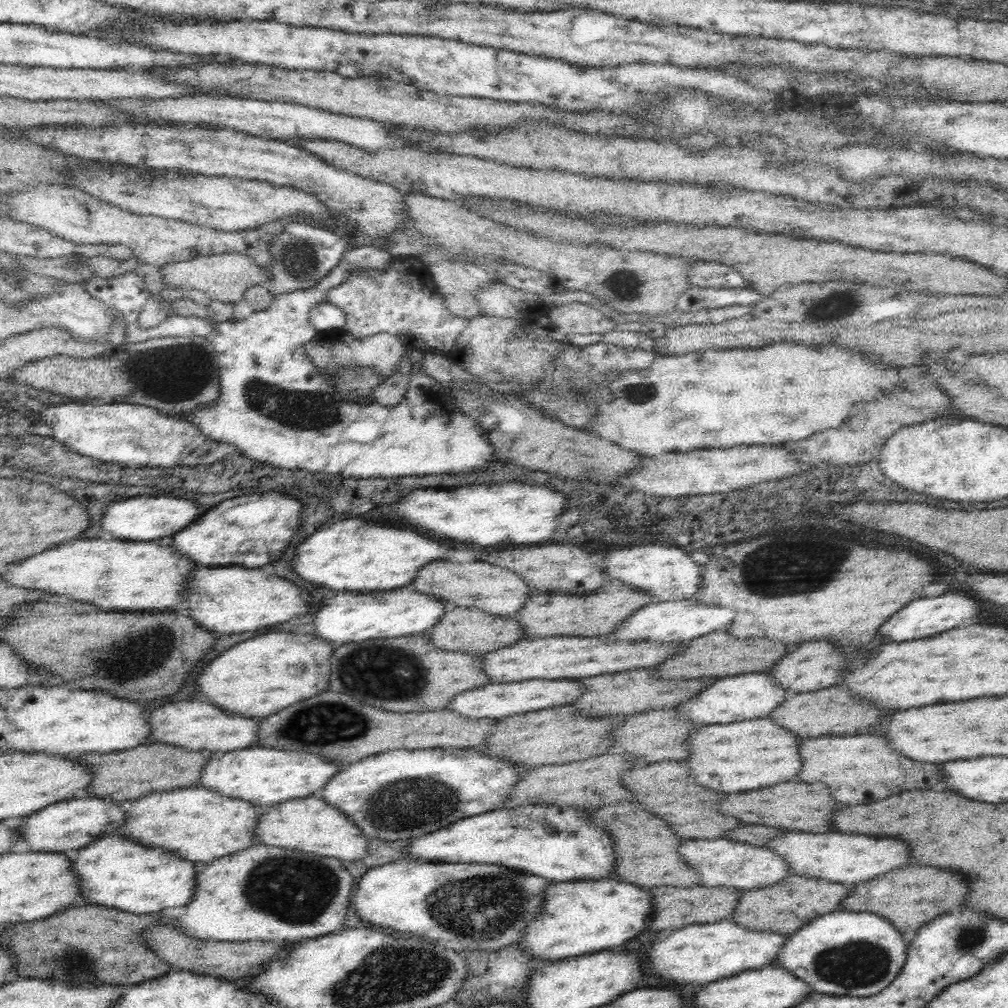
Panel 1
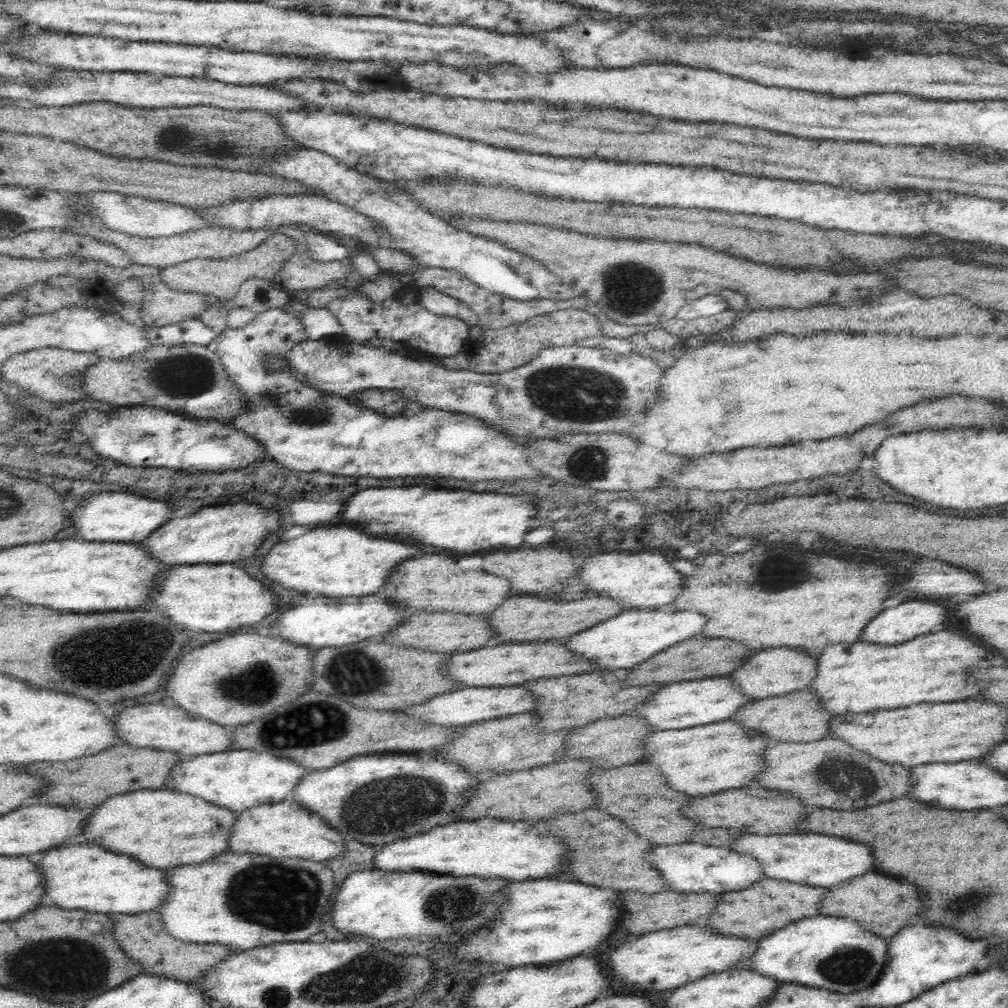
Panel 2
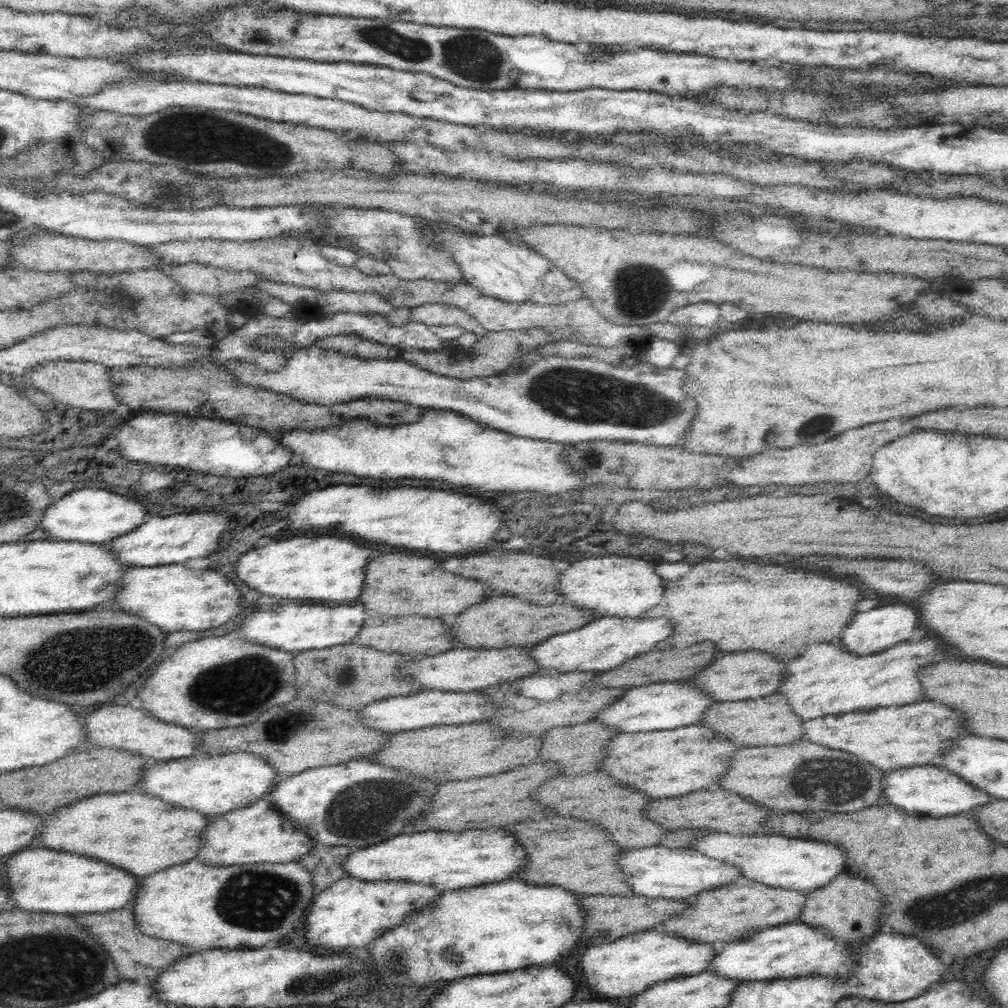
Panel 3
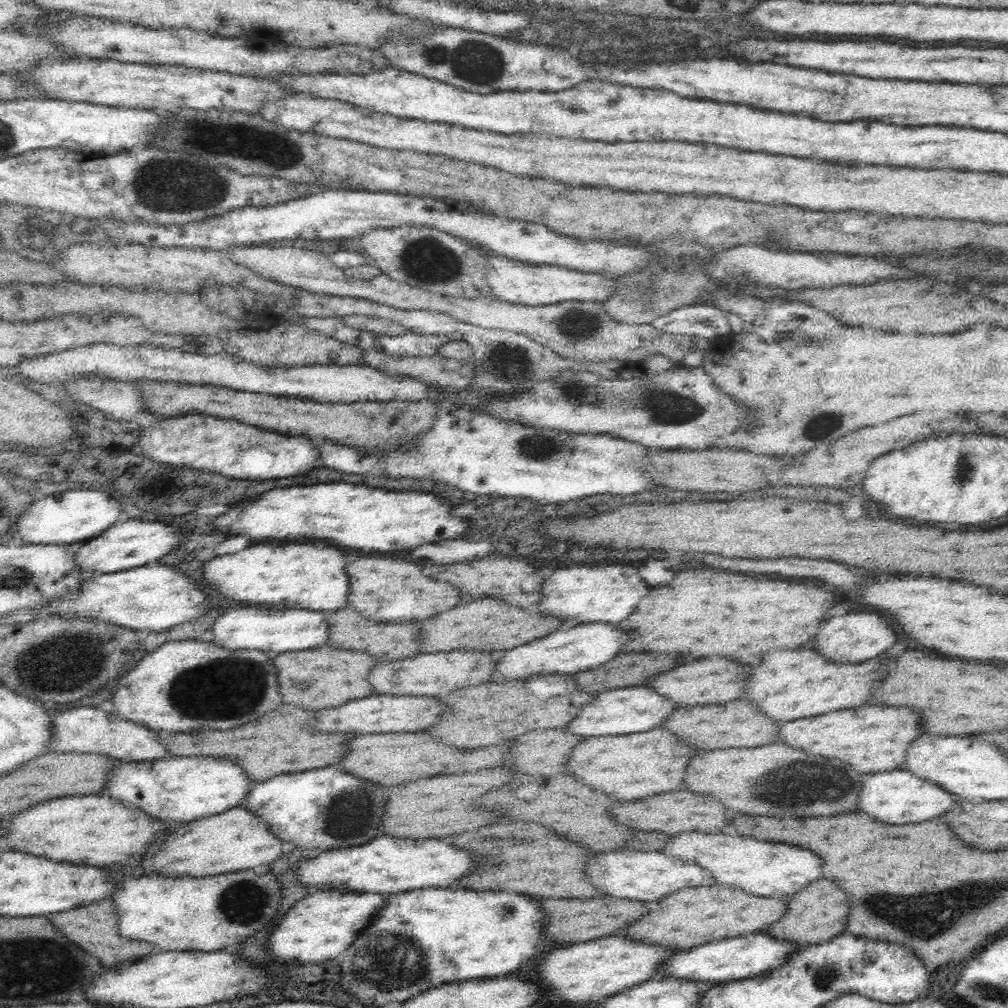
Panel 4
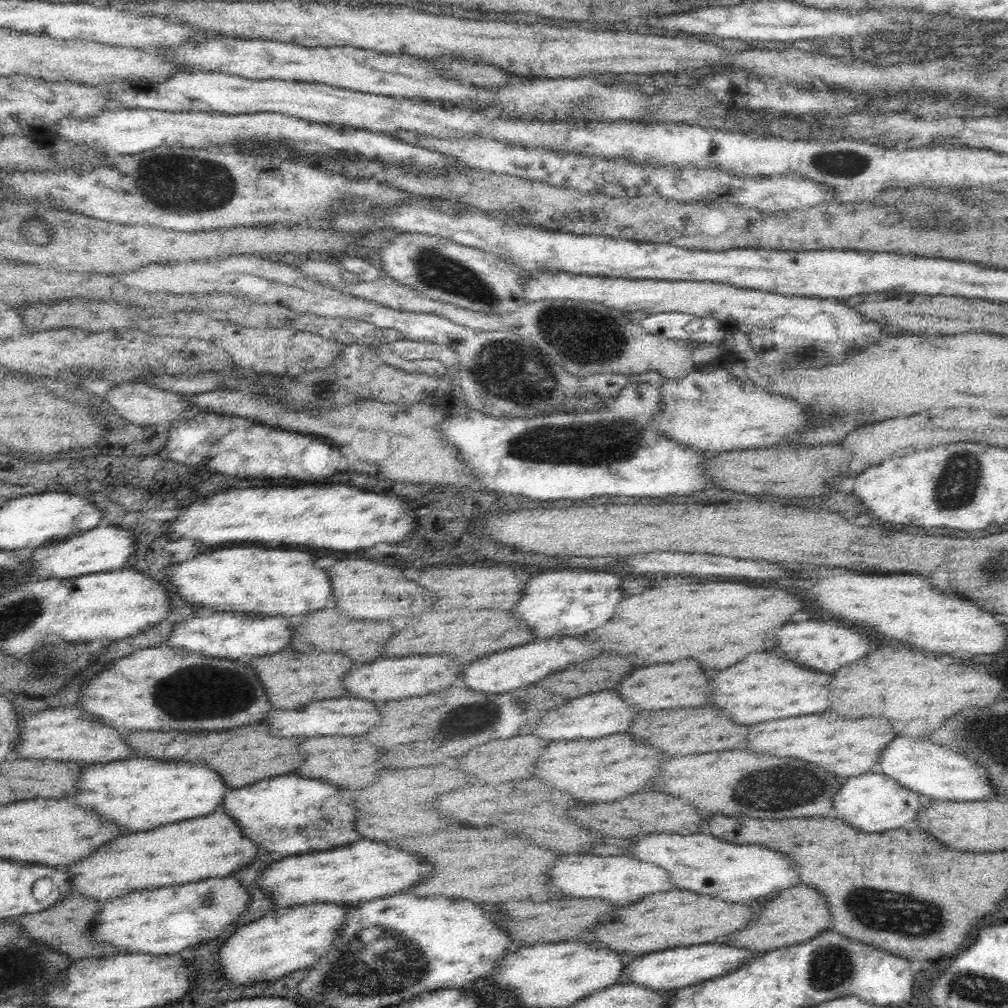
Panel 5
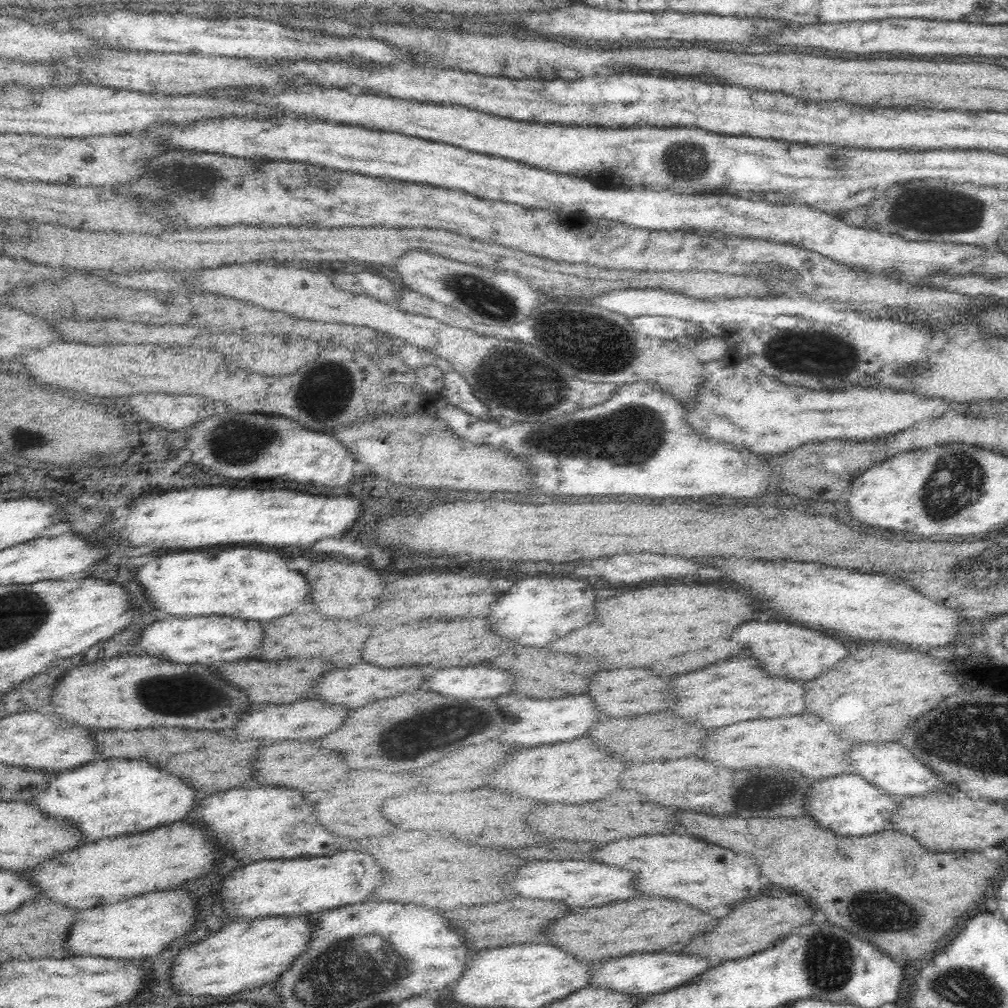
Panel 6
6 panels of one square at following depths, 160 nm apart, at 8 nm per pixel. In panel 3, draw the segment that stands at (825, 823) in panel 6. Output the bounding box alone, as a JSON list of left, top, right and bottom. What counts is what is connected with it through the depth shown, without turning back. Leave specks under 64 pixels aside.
[882,765,993,817]

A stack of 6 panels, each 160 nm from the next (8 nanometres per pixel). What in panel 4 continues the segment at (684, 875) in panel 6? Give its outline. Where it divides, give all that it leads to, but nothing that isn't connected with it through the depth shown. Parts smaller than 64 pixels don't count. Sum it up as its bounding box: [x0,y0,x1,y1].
[660,833,822,898]

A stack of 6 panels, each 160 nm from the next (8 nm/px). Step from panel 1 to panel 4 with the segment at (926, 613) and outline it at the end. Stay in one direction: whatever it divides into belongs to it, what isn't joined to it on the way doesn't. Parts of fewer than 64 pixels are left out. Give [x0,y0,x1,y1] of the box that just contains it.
[816,614,896,662]

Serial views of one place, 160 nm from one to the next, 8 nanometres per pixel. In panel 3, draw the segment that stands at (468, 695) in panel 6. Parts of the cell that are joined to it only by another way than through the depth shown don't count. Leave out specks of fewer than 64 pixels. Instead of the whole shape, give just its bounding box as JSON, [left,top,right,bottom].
[526,618,674,673]

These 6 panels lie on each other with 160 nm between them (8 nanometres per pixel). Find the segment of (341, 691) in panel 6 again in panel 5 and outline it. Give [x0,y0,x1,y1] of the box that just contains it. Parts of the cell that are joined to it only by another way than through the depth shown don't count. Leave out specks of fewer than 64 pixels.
[344,656,458,703]

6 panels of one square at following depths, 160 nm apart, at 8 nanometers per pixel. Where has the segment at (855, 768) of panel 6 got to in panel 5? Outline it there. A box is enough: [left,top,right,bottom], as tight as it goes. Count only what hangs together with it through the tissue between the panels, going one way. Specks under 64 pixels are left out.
[878,738,994,802]

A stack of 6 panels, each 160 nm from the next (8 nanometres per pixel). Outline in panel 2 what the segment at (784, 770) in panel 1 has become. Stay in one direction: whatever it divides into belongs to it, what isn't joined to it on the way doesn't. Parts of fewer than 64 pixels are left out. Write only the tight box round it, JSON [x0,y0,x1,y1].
[640,720,771,796]

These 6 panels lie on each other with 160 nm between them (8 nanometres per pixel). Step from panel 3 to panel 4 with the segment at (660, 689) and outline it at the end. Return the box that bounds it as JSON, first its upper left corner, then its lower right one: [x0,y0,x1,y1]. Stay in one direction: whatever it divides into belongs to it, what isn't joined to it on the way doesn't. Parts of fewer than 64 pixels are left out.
[566,686,676,736]

